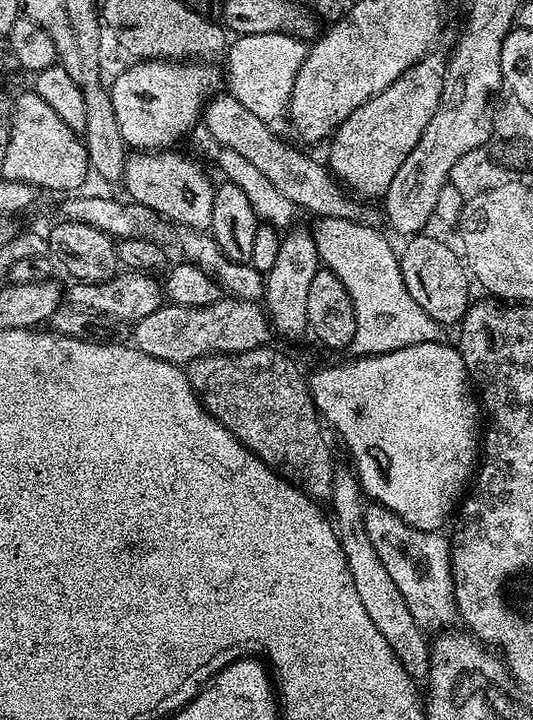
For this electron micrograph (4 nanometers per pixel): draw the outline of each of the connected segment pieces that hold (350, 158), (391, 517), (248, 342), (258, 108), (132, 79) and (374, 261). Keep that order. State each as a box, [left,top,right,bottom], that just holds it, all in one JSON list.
[[327,55,446,197],[364,502,457,630],[131,295,274,366],[226,32,309,122],[110,60,222,151],[314,216,442,356]]

